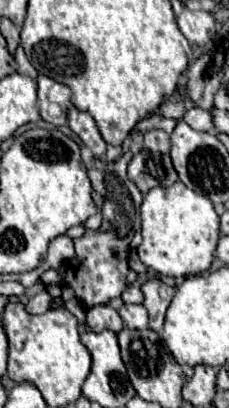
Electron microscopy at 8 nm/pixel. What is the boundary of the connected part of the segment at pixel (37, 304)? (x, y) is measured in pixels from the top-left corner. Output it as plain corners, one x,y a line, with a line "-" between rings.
44,289
44,291
40,291
38,295
34,295
32,299
26,301
26,309
28,309
28,313
36,313
36,315
38,315
38,313
48,311
50,303
54,303
54,301
62,303
62,297
52,297
52,295

